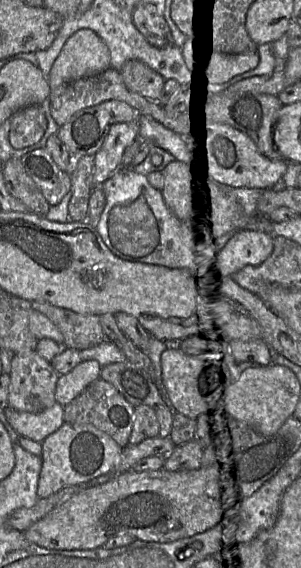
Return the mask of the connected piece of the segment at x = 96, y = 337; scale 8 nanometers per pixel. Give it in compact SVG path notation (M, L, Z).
M31 302L31 307L44 314L63 335L63 348L85 350L103 341L105 336L97 315L84 315L46 302Z

